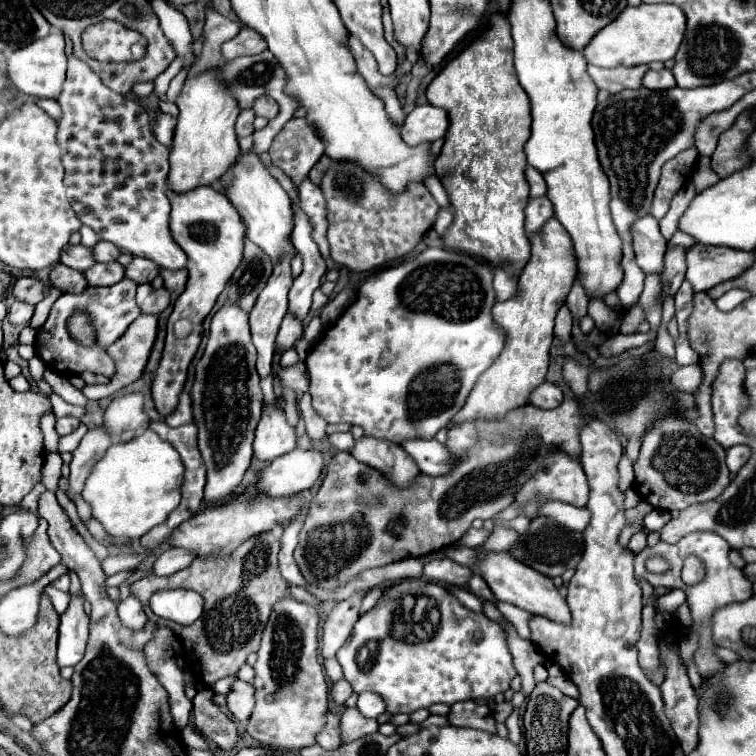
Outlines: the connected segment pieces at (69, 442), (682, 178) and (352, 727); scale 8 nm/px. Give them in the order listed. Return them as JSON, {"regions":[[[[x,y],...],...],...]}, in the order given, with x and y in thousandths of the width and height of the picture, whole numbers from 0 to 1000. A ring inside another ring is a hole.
{"regions":[[[[107,561],[107,563],[104,563],[99,571],[94,571],[91,577],[81,577],[81,579],[78,579],[78,598],[97,598],[97,595],[104,590],[107,579],[112,577],[112,571],[115,571],[115,563]]],[[[909,196],[874,222],[874,238],[866,251],[864,275],[861,275],[861,283],[869,291],[874,291],[882,283],[893,254],[898,254],[898,249],[903,249],[911,241],[911,233],[917,228],[922,209],[925,204],[919,201],[919,196]]],[[[459,937],[451,947],[451,979],[454,979],[454,984],[462,984],[464,979],[475,979],[475,976],[493,971],[499,966],[501,966],[499,952],[478,947],[472,937]]]]}

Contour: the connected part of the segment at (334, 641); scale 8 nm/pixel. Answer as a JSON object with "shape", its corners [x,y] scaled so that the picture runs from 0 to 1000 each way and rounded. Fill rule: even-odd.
{"shape":[[[472,783],[464,791],[448,796],[435,812],[427,825],[427,870],[443,870],[446,860],[459,849],[464,833],[475,817],[475,802],[483,783]]]}

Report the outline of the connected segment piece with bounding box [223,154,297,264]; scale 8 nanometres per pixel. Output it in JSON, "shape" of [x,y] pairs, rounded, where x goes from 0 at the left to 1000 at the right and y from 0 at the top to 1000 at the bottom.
{"shape":[[[340,204],[319,206],[308,222],[311,238],[295,251],[300,262],[311,270],[313,280],[319,283],[327,299],[327,315],[337,320],[361,349],[366,349],[374,339],[390,339],[390,328],[385,323],[385,304],[388,304],[388,278],[380,254],[369,246],[369,241],[356,230],[356,225],[345,217]]]}

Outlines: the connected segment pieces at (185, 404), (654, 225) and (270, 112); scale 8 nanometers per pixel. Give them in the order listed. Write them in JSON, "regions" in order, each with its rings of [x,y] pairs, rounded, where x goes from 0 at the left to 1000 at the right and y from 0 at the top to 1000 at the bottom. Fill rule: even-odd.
{"regions":[[[[247,519],[239,521],[239,532],[237,532],[237,537],[234,537],[234,545],[231,545],[231,548],[224,548],[224,550],[218,553],[218,558],[221,558],[224,563],[242,563],[242,561],[255,558],[253,526],[250,526]]],[[[861,283],[840,294],[837,331],[843,339],[843,349],[853,362],[877,360],[877,339],[882,331],[882,317],[874,312],[872,294]]],[[[345,127],[345,130],[337,132],[337,138],[335,138],[335,148],[337,148],[340,153],[348,153],[348,156],[353,156],[353,159],[361,159],[361,156],[366,153],[366,148],[369,148],[369,140],[366,140],[364,132],[358,132],[356,127]]]]}

